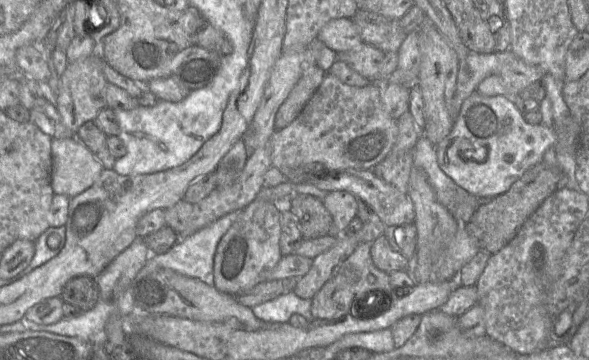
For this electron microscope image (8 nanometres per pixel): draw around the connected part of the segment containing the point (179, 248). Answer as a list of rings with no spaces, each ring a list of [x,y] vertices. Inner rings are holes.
[[[241,210],[228,213],[210,225],[182,238],[163,254],[151,254],[148,258],[149,267],[168,268],[179,274],[197,278],[203,282],[211,282],[217,246],[240,213]]]

